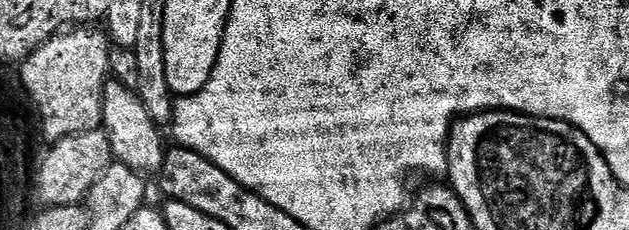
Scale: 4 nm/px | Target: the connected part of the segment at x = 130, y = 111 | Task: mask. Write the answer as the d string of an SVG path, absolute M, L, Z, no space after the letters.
M115 80L104 83L102 128L108 133L117 163L129 166L132 170L138 170L144 176L155 175L162 168L166 153L166 145L164 146L163 140L160 139L162 130L150 116L150 112L146 112L139 94L133 92L129 87L128 90L122 83L115 82Z

